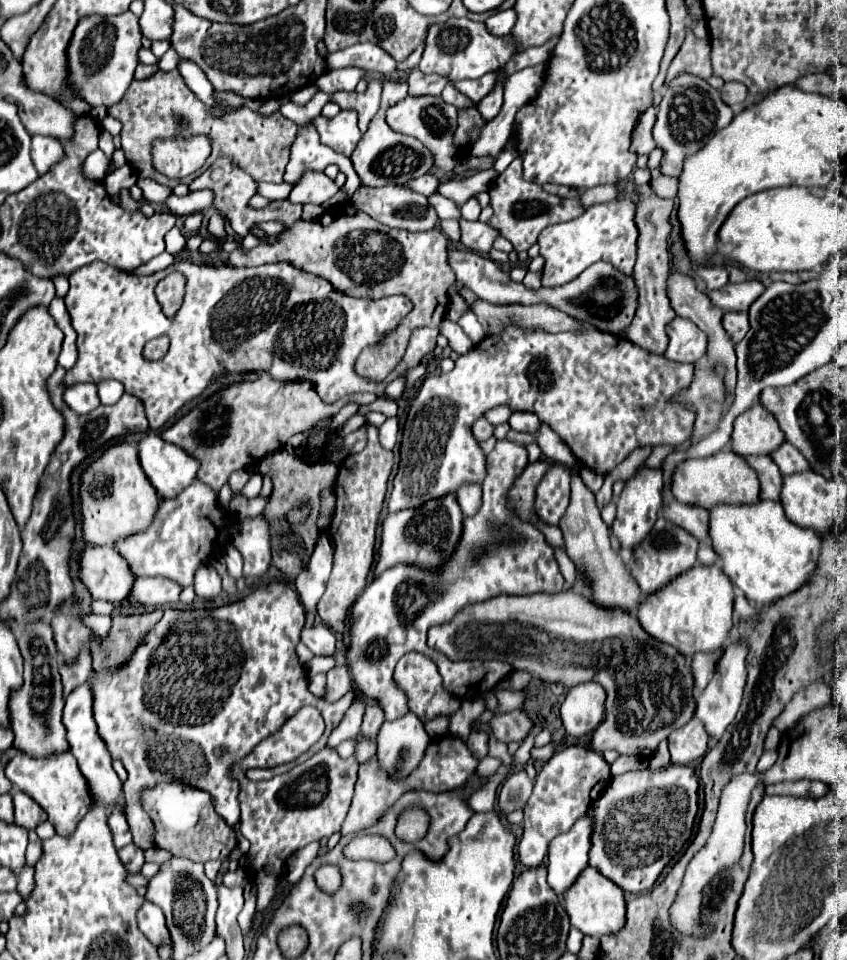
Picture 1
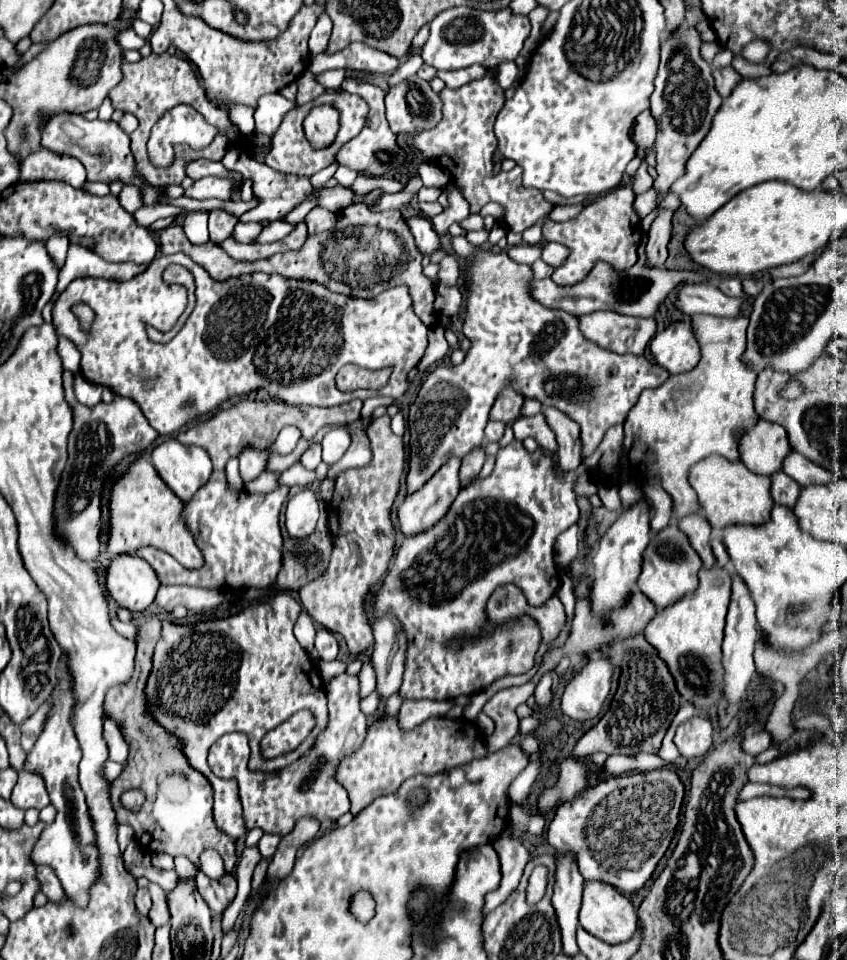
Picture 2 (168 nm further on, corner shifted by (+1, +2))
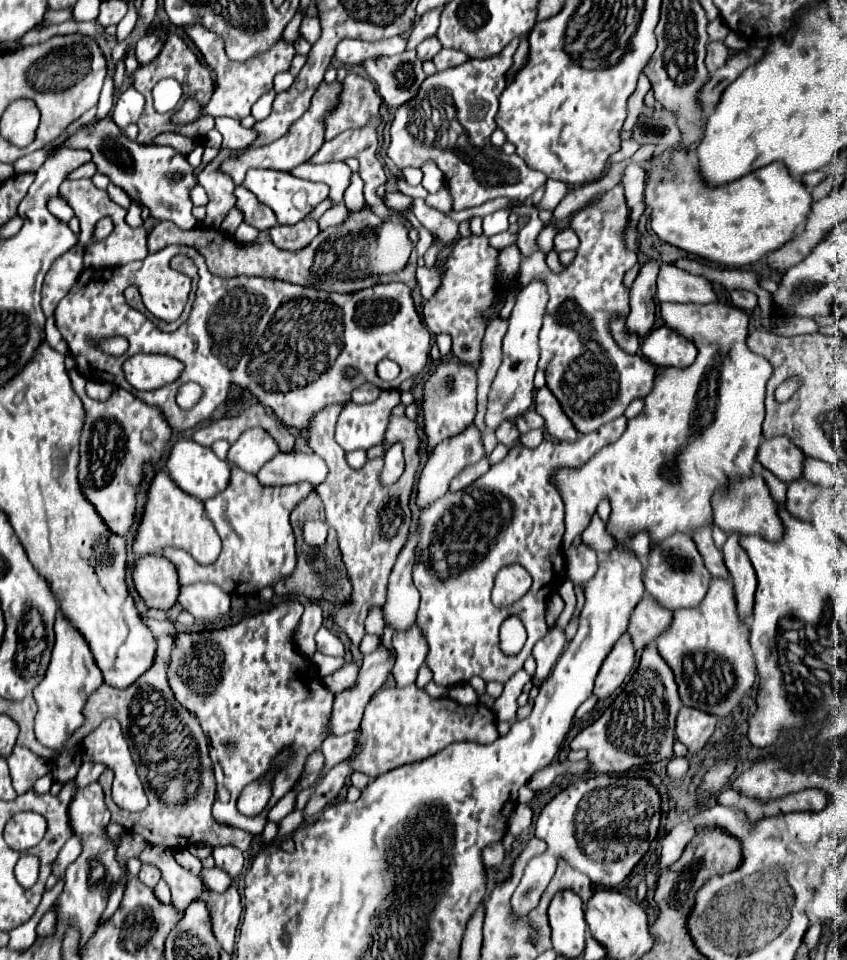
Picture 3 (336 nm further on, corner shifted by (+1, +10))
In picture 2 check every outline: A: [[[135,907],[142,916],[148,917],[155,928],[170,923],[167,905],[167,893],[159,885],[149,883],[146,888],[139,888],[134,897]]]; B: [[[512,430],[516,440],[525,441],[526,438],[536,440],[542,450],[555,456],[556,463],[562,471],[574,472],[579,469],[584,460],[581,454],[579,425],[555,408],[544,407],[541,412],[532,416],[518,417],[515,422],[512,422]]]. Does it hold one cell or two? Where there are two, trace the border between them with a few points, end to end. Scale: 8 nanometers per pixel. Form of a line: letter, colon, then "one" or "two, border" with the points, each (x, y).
A: two, border (148, 887), (147, 891), (153, 900), (153, 906), (148, 911), (148, 916)
B: two, border (542, 410), (546, 423), (555, 436), (555, 443), (557, 445), (555, 455)

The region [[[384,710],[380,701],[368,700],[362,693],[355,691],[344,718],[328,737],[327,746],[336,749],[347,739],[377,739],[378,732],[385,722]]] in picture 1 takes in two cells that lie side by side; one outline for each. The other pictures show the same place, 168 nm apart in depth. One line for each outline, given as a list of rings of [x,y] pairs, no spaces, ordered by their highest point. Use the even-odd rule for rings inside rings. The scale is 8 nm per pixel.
[[[355,691],[351,706],[349,706],[337,728],[331,732],[327,746],[336,749],[344,740],[360,738],[361,725],[368,702],[368,698],[364,697],[362,693]]]
[[[370,700],[363,717],[360,738],[377,739],[378,732],[385,722],[384,716],[385,714],[381,702]]]

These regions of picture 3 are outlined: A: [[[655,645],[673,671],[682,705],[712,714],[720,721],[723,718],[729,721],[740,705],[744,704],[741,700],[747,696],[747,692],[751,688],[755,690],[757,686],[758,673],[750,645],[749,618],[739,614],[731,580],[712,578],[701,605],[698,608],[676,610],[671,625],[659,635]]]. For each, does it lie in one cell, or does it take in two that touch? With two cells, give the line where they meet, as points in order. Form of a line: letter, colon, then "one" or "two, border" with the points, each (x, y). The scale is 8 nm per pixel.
A: one

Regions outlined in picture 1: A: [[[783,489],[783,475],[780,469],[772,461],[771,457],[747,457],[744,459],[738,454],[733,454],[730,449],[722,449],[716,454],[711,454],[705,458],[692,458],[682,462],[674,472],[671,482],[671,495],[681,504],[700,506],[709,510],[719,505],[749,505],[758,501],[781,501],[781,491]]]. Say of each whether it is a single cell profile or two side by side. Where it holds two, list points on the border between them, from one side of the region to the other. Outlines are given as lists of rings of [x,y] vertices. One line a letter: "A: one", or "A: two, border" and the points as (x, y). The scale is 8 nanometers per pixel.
A: two, border (747, 459), (748, 465), (757, 475), (760, 487), (759, 496), (761, 498)

